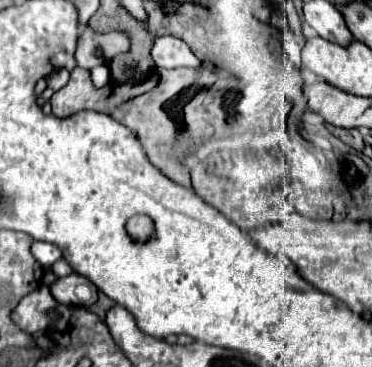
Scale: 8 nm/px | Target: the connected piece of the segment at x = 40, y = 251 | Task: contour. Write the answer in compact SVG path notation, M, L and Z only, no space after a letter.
M34 242L34 244L32 244L32 256L38 260L38 264L40 264L42 268L48 268L48 266L52 266L56 260L62 258L62 252L60 252L60 248L56 248L56 246L50 244L50 242Z

